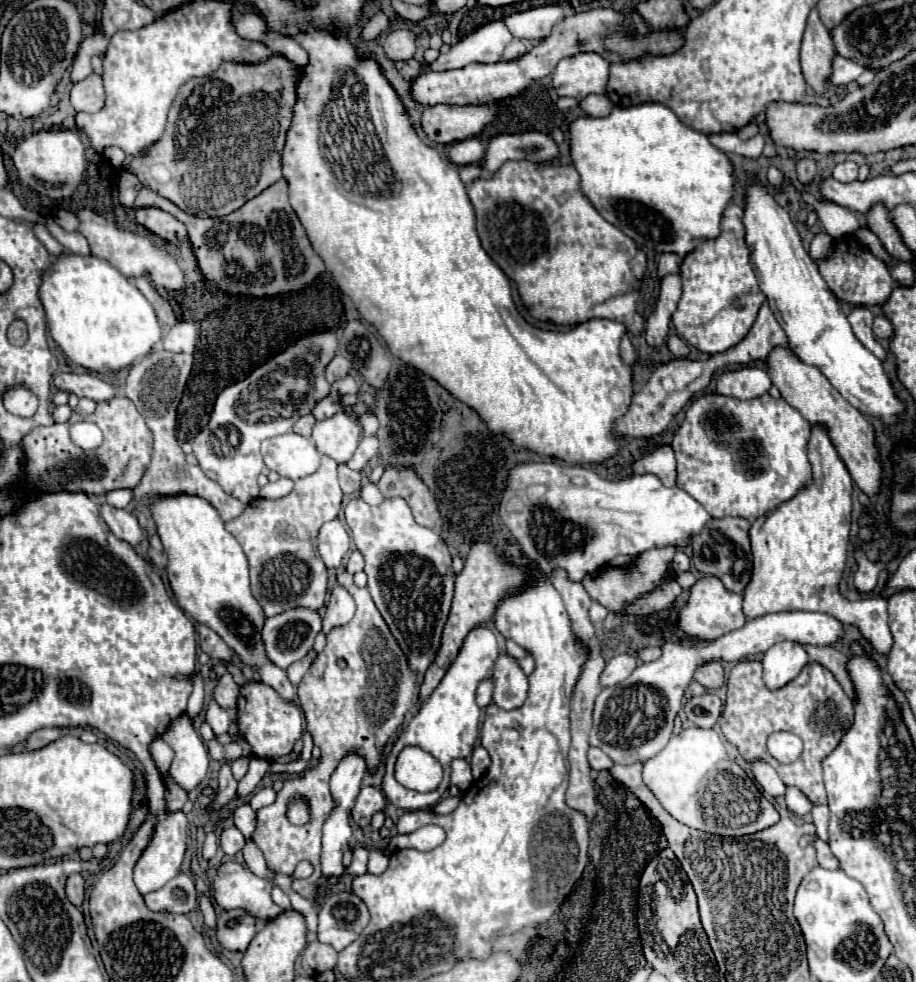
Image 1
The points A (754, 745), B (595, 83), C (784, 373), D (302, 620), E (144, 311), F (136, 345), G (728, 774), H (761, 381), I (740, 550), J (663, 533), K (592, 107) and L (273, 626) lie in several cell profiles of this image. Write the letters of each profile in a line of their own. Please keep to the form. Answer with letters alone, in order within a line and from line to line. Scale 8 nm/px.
A
B
C
D L
E F
G
H
I
J
K

